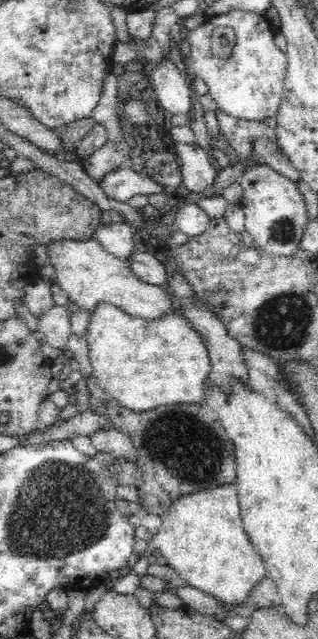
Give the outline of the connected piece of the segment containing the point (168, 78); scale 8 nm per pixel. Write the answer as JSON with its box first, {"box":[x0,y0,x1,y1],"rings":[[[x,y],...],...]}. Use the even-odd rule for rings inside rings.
{"box":[148,59,191,115],"rings":[[[165,59],[153,67],[148,76],[150,86],[157,94],[161,105],[172,115],[189,115],[191,111],[191,93],[181,70]]]}

